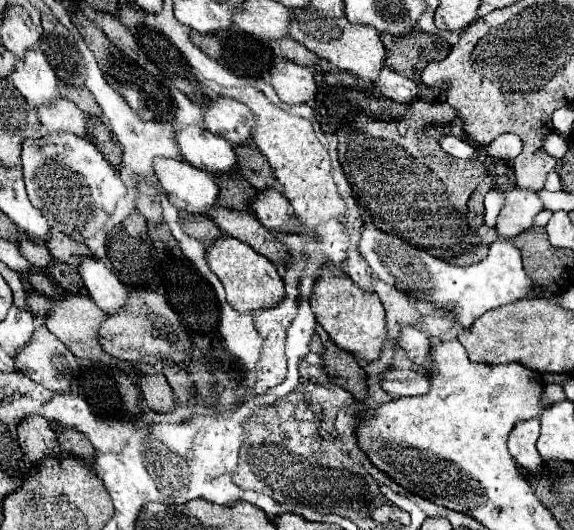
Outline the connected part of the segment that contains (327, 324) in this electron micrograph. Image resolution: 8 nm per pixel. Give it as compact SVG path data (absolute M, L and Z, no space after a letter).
M326 263L320 269L320 279L312 287L310 307L320 327L336 345L368 361L380 355L380 347L386 339L386 319L384 307L374 291L354 285L354 281L346 273L338 273L332 265Z

